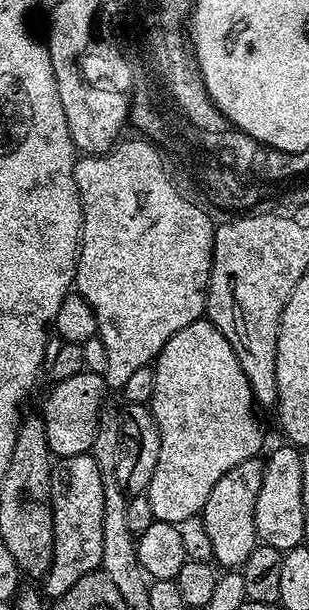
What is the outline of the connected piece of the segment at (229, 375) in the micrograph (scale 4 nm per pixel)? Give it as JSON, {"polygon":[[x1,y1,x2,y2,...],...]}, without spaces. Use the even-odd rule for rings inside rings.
{"polygon":[[200,320,181,328,181,332,174,334,165,344,165,348,161,348,158,358,153,363,153,369,155,371,155,383,153,384,153,396,149,403,149,409,152,416,155,417,155,423,159,429,159,455,157,456,157,468,153,468,153,480,149,480,145,496,149,500,149,508,153,508,153,516,156,522,178,524,181,520,196,517,202,511,205,500,209,500,209,492,213,492,213,484,217,484,217,480,221,480,221,476,225,476,225,472,229,472,229,468,237,468,237,464,254,458,260,453,258,450,263,446,263,434,259,431,258,420,255,419,257,403,251,394,249,380,229,344,229,340,225,340,225,336,211,321]]}

